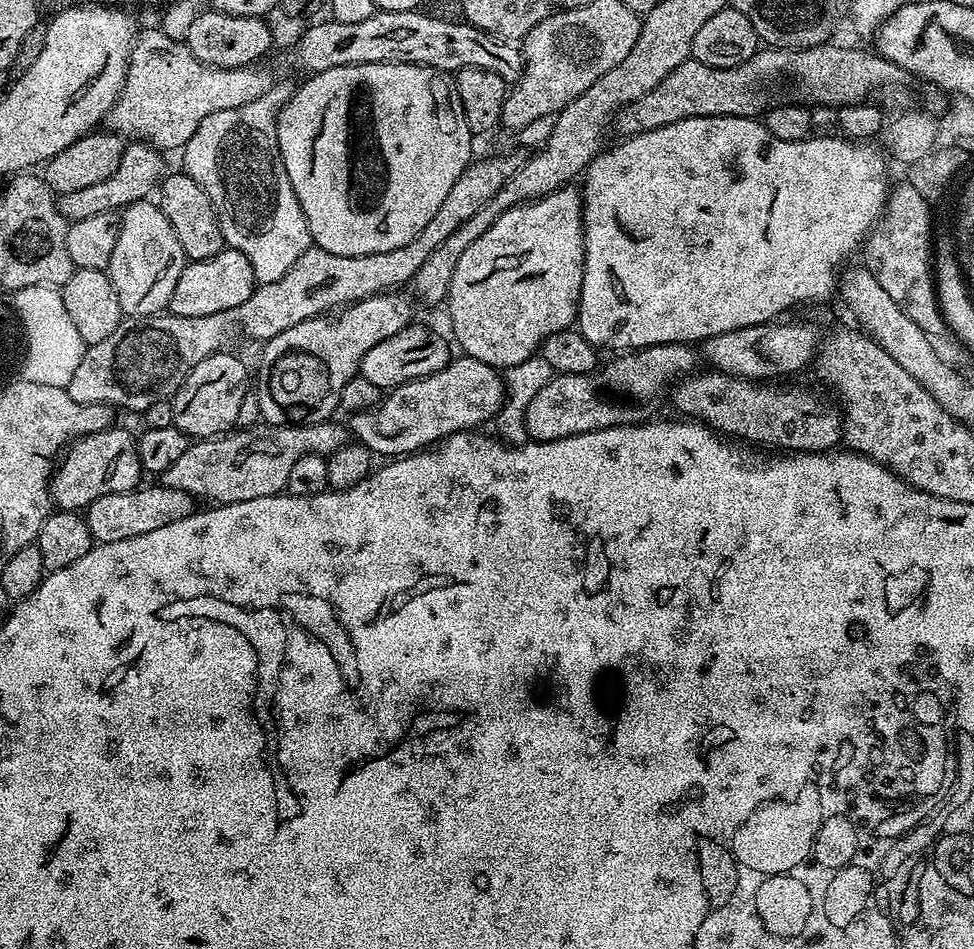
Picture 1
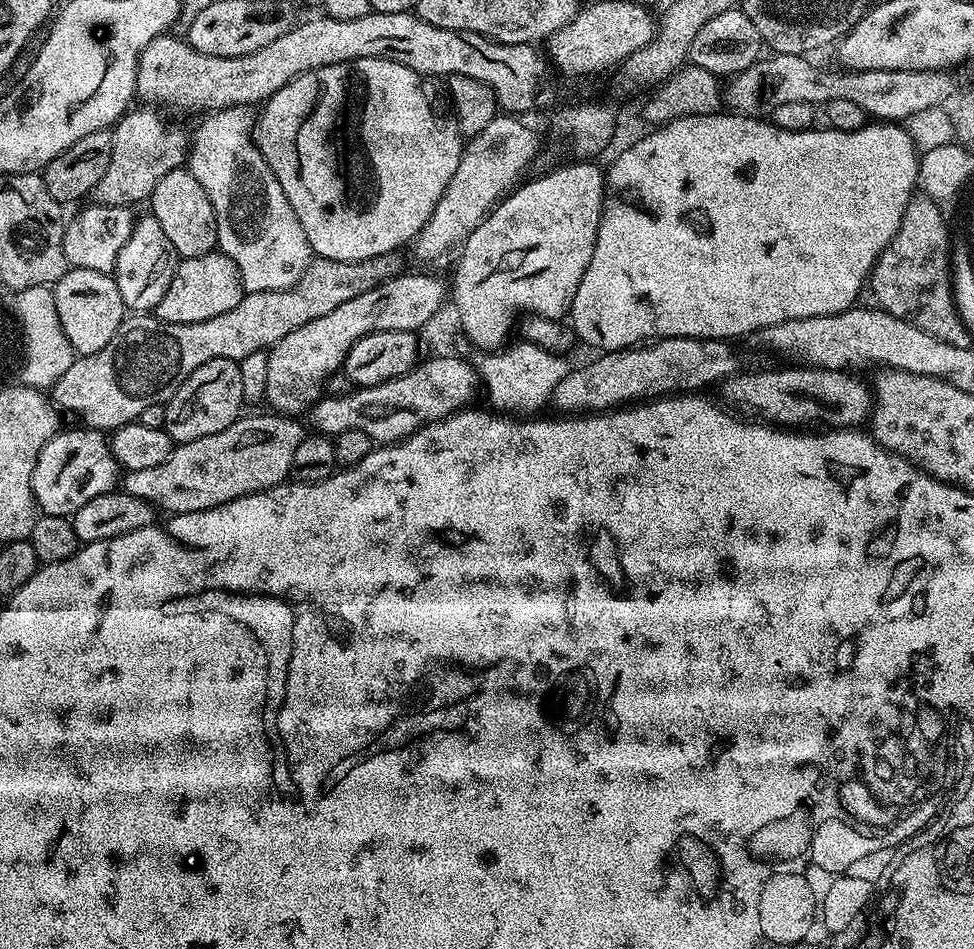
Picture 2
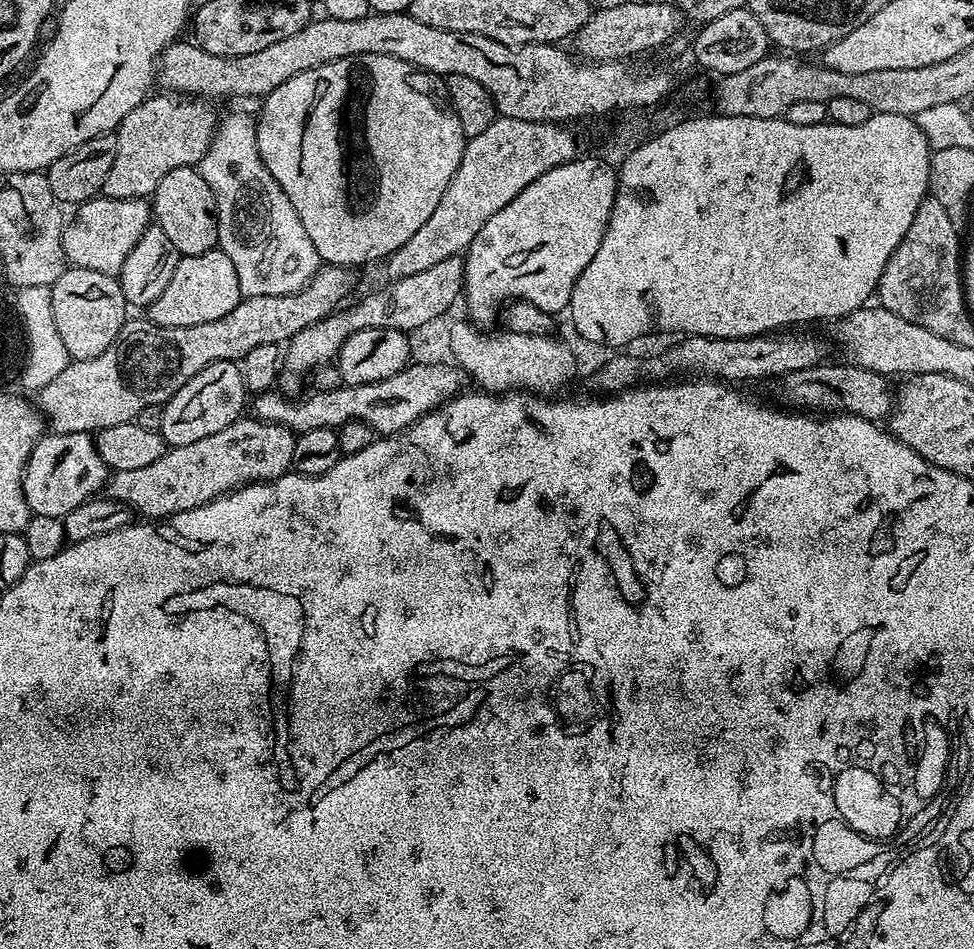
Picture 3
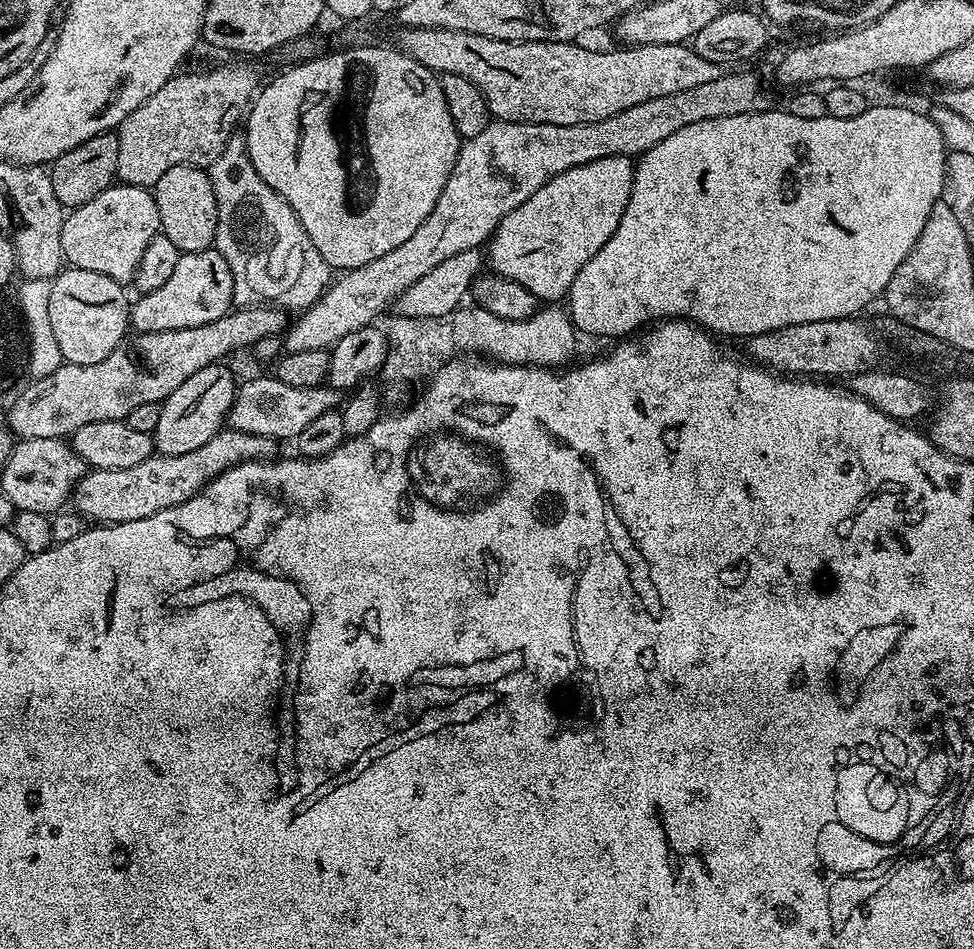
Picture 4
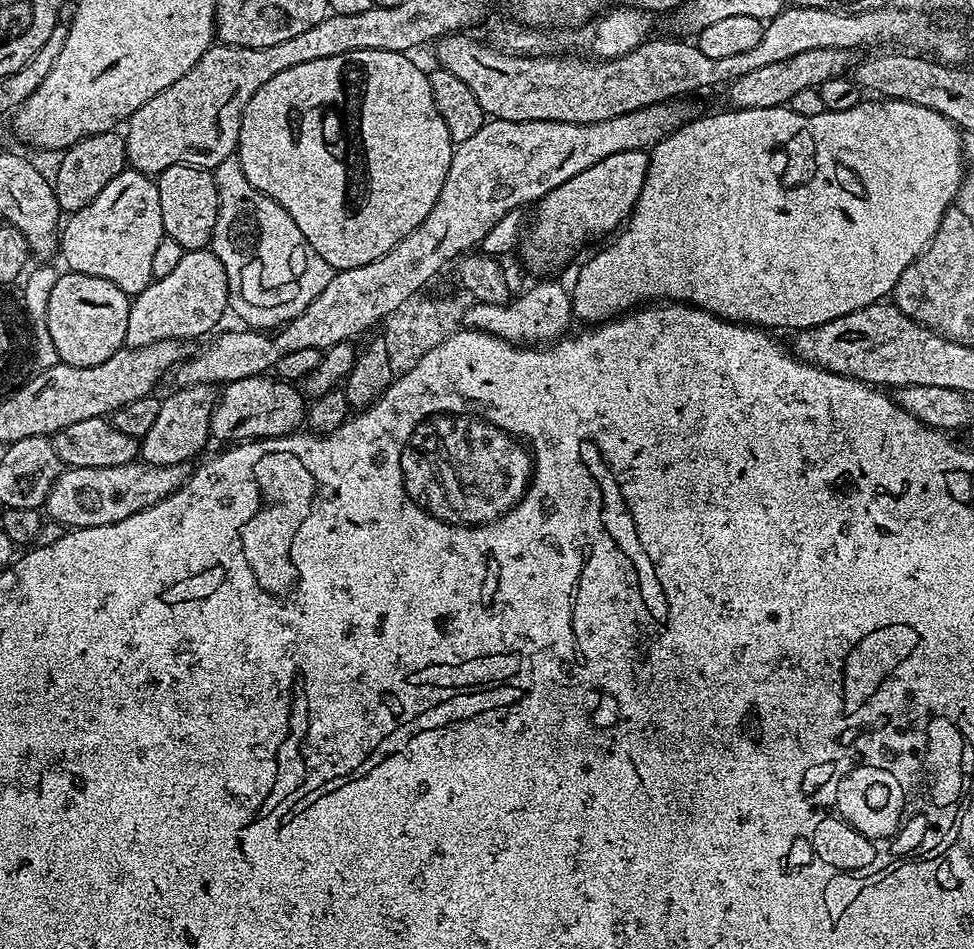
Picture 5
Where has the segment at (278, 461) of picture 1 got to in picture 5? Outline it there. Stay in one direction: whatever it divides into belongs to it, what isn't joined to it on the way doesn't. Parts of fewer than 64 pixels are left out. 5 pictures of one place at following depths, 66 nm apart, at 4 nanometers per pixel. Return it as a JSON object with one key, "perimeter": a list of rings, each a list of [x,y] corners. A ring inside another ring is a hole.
{"perimeter":[[[136,462],[126,466],[110,466],[109,468],[68,468],[61,471],[60,477],[54,482],[48,499],[44,501],[43,511],[46,513],[47,519],[64,525],[68,530],[122,522],[122,518],[126,518],[130,514],[138,514],[142,510],[154,506],[171,492],[177,492],[182,483],[180,472],[182,472],[182,468],[179,464],[153,468],[141,466]]]}

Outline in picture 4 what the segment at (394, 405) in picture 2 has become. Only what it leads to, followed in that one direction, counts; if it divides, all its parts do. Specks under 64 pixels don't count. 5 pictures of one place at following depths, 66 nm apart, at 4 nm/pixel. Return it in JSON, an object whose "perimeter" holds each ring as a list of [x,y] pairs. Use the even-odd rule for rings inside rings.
{"perimeter":[[[275,375],[256,376],[253,380],[248,380],[239,385],[236,390],[236,397],[228,411],[226,421],[227,427],[233,432],[245,432],[246,434],[258,434],[266,436],[273,442],[281,442],[280,440],[295,441],[298,434],[302,434],[302,430],[306,430],[306,426],[310,426],[310,422],[314,422],[314,418],[318,418],[323,412],[331,412],[337,407],[336,396],[337,389],[327,386],[318,388],[303,388],[302,386],[286,386],[286,382],[276,379]]]}

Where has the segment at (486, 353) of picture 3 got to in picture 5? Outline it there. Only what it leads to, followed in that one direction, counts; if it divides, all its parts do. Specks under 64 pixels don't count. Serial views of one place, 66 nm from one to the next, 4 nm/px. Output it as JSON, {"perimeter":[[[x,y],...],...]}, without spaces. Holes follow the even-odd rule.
{"perimeter":[[[552,280],[536,283],[524,294],[513,297],[505,304],[475,301],[471,305],[465,312],[463,309],[460,316],[465,327],[524,346],[553,343],[567,333],[566,328],[574,318],[569,289]]]}

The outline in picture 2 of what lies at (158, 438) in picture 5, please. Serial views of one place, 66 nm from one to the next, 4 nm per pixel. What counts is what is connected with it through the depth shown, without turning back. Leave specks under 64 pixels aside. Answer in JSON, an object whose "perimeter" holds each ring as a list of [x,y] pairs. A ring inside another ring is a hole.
{"perimeter":[[[214,358],[206,362],[206,366],[198,366],[198,370],[191,372],[186,382],[182,382],[178,391],[168,399],[163,429],[176,444],[194,442],[194,438],[206,438],[226,430],[226,426],[240,419],[244,407],[239,363],[226,358]]]}

